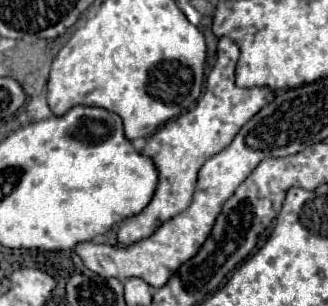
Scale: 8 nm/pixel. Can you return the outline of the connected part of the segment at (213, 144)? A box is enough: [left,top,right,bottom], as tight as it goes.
[119,37,275,245]

